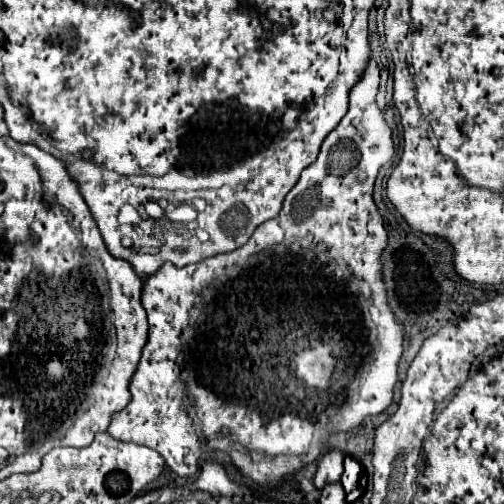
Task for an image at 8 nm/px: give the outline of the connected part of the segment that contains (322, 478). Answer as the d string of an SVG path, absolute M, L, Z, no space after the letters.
M332 449L318 461L318 471L316 471L316 479L314 479L314 485L318 491L320 491L320 487L324 487L328 483L340 481L342 471L344 471L342 463L344 463L344 455L338 449Z

